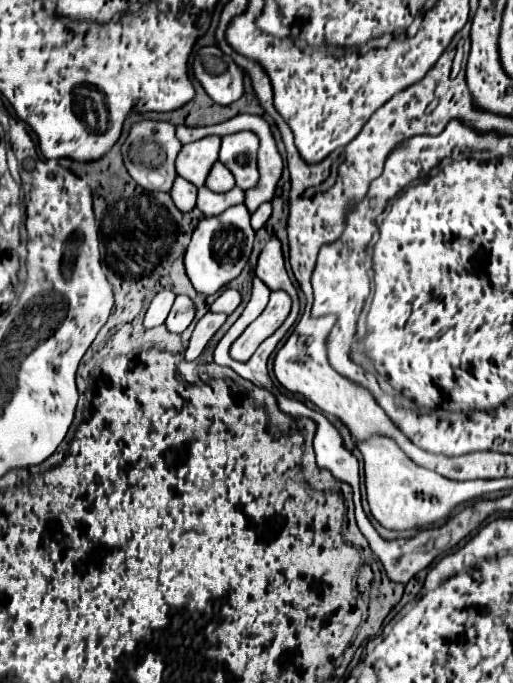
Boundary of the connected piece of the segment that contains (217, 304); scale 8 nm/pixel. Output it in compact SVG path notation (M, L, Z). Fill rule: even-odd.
M225 289L225 291L209 305L209 311L211 311L211 313L225 313L225 315L229 315L229 313L233 313L233 311L237 309L239 303L241 303L239 291L235 291L235 289Z

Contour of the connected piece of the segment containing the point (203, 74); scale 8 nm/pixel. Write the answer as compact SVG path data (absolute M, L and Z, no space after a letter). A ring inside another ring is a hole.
M215 45L195 49L193 75L219 105L229 105L243 95L243 71Z

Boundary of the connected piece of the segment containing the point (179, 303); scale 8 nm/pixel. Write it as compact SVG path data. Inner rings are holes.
M177 295L175 303L173 303L173 307L165 319L165 327L171 333L183 333L189 327L189 323L193 321L193 317L195 317L193 301L187 299L185 295Z

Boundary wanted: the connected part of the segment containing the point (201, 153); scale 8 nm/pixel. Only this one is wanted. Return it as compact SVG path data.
M217 135L203 137L195 143L183 145L183 149L179 151L177 161L175 161L177 175L185 177L187 181L191 181L197 187L203 187L211 165L217 161L219 145L221 145L221 137L217 137Z

